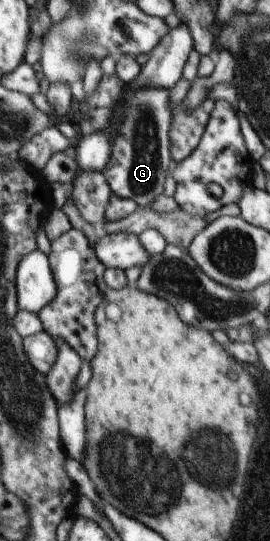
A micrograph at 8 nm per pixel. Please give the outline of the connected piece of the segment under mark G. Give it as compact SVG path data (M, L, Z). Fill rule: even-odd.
M138 89L128 93L128 103L122 127L112 139L112 153L103 171L110 189L115 195L132 199L141 207L151 206L158 195L164 193L167 171L170 167L170 125L179 108L170 107L170 93L166 89Z

